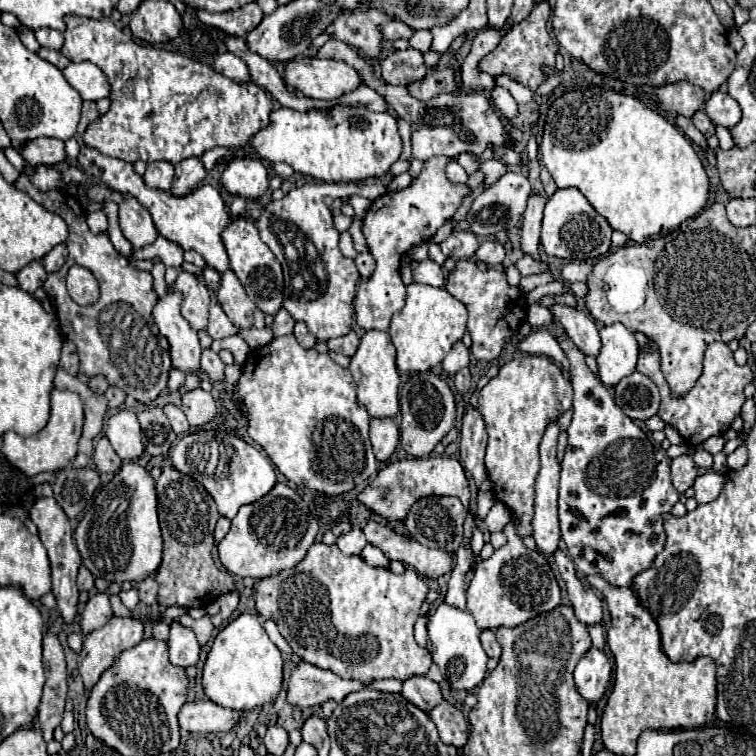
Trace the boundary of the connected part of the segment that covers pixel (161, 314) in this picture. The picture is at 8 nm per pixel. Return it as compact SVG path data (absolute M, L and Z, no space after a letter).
M175 290L161 296L153 310L153 320L159 332L169 340L169 352L173 366L183 372L199 370L201 346L197 332L189 326L189 322L181 316L183 296Z

